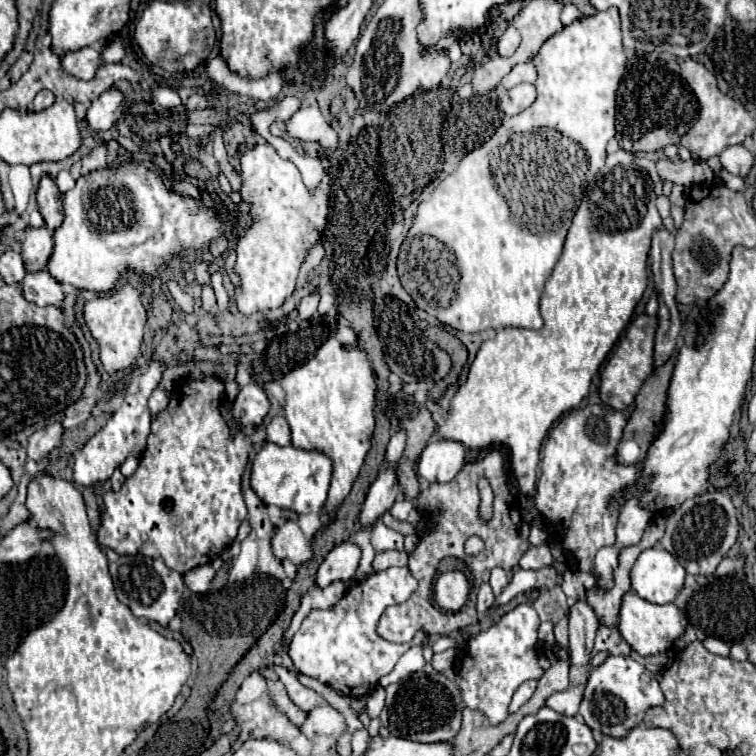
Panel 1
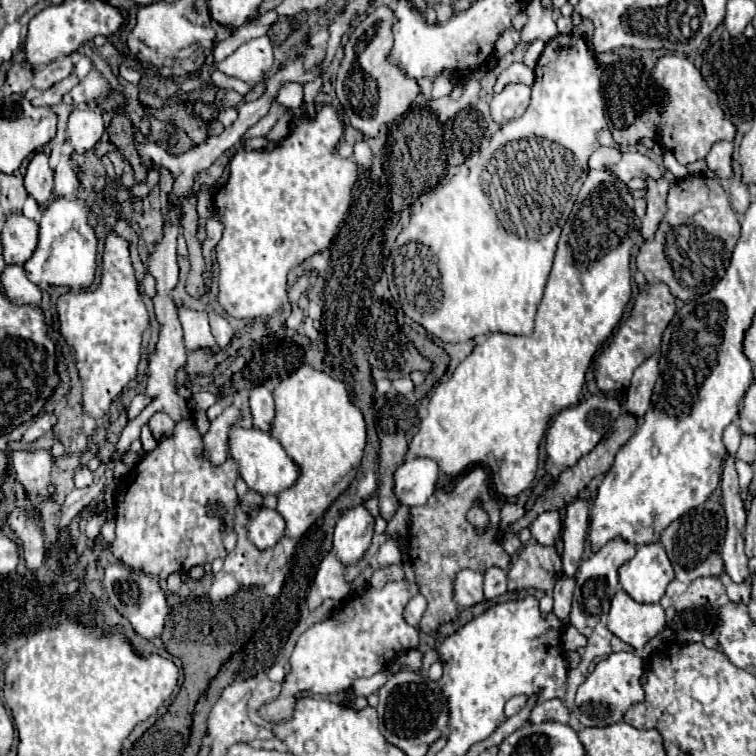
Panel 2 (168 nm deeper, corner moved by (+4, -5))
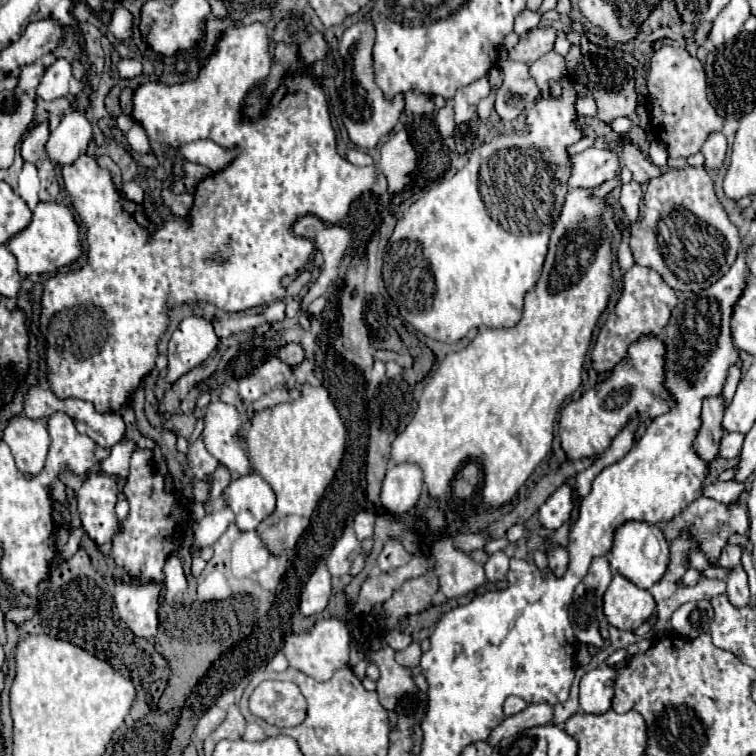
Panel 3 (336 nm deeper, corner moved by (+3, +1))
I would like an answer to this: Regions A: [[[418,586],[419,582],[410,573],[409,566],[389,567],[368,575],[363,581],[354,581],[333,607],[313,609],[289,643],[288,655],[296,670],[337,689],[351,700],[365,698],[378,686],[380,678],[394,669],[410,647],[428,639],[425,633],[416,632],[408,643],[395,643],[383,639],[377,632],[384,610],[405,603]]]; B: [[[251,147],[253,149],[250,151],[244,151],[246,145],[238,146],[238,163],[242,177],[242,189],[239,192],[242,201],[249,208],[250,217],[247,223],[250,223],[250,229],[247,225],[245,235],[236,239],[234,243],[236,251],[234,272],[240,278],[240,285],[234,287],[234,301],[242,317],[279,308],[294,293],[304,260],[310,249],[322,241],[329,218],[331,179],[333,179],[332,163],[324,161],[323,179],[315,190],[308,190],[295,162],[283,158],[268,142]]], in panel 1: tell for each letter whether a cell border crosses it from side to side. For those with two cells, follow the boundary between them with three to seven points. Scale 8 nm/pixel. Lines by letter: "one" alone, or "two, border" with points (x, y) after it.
A: one
B: one

